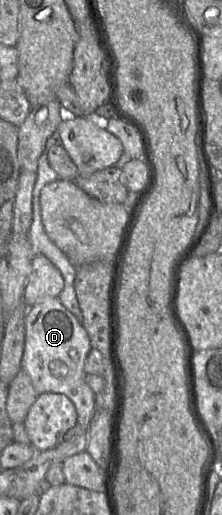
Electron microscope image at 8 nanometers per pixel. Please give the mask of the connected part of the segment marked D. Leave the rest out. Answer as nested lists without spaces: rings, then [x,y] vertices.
[[[43,297],[29,307],[25,316],[25,345],[21,359],[21,369],[30,377],[38,395],[60,393],[75,405],[77,423],[83,431],[75,435],[66,447],[67,457],[86,451],[88,429],[95,413],[94,391],[85,382],[85,360],[91,349],[90,340],[82,323],[68,311],[56,297]]]

